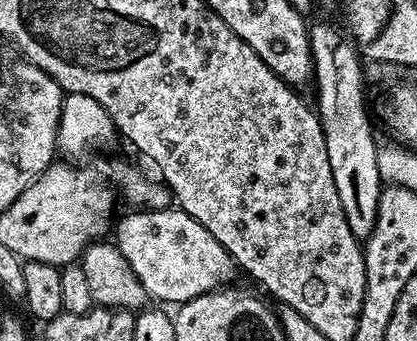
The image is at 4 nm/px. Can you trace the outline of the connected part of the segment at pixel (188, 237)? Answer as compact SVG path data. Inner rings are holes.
M175 205L157 211L132 209L129 212L129 215L115 220L114 246L120 250L122 257L126 257L134 277L142 281L149 298L157 304L188 303L194 297L202 297L235 280L232 278L238 275L238 268L230 253L226 253L226 249L214 241L210 229L198 225L190 213Z

